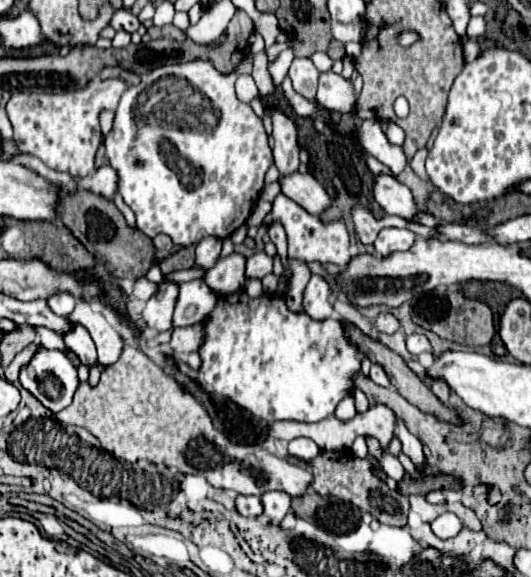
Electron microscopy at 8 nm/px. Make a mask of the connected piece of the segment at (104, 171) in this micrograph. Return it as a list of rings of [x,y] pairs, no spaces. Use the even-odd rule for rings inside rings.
[[[102,166],[92,176],[79,179],[77,184],[80,188],[88,188],[88,190],[112,200],[114,192],[116,192],[116,172],[110,166]]]

